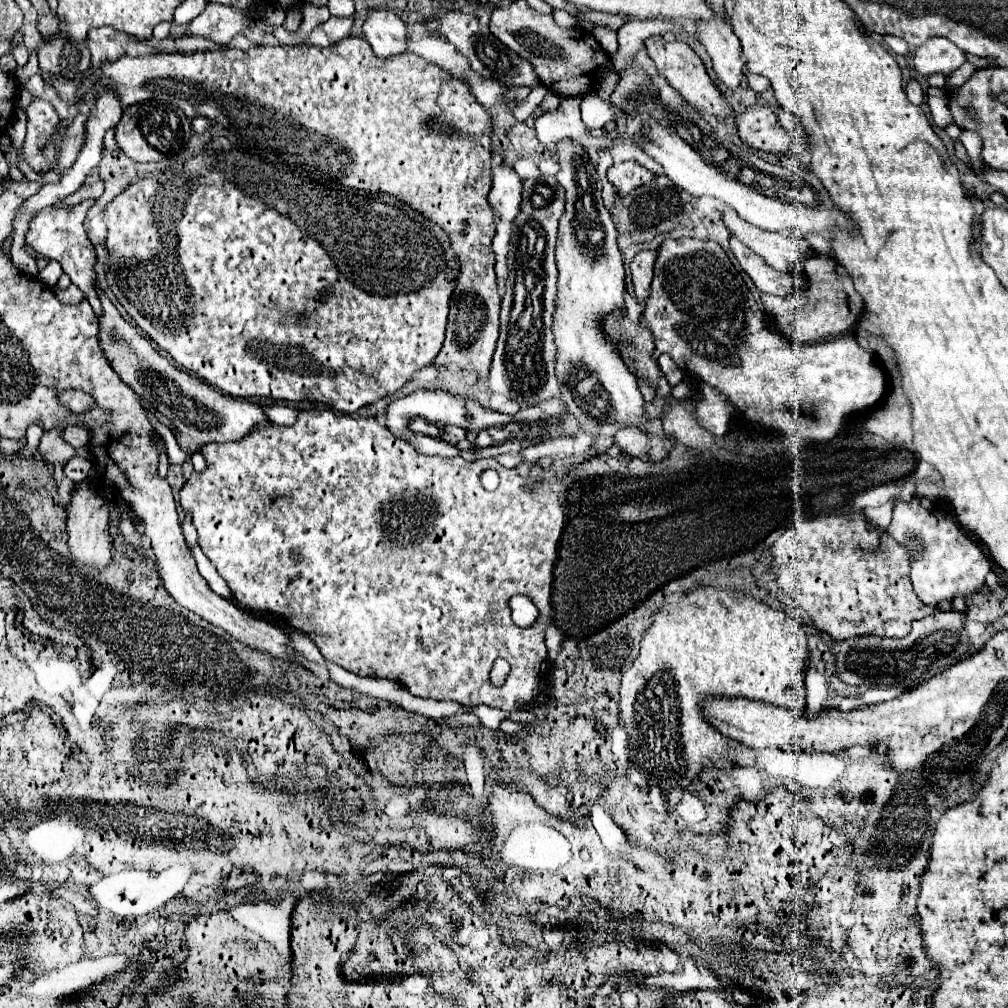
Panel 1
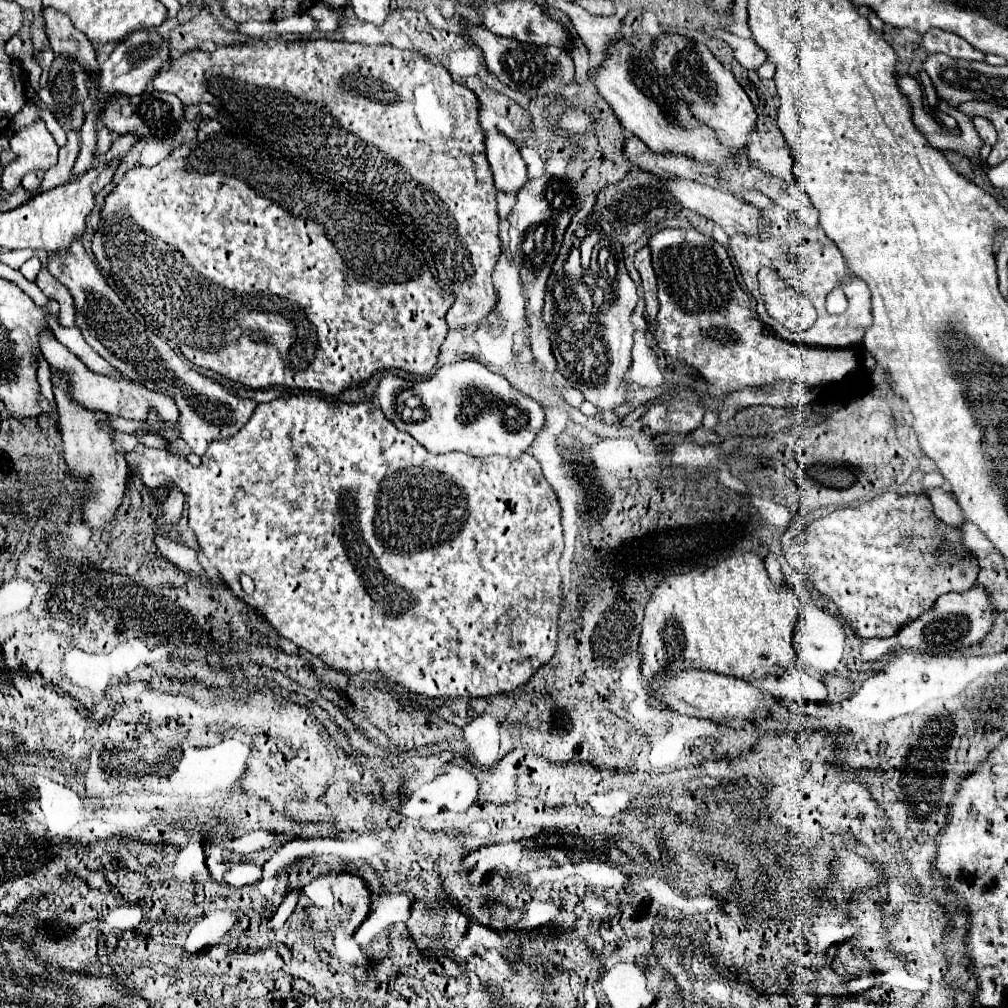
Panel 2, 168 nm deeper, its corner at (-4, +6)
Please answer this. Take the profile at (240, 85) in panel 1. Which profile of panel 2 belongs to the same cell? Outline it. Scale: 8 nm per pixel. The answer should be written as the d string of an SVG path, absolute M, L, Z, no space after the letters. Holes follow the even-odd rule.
M276 40L276 42L260 42L260 44L240 44L240 46L218 46L214 52L190 50L184 52L180 58L170 60L168 68L160 68L158 74L152 78L150 86L158 92L168 92L178 96L184 106L194 104L212 104L218 108L220 114L238 114L238 128L260 128L260 144L270 150L270 154L286 156L290 162L300 164L302 168L310 170L310 174L318 174L322 180L330 182L332 186L342 186L344 192L352 194L354 198L362 198L368 202L390 202L394 208L394 216L400 222L400 228L414 240L420 238L424 242L424 250L430 250L436 260L436 270L440 276L440 284L450 288L456 302L446 314L446 322L450 330L466 330L468 326L480 328L488 322L488 316L494 312L498 298L496 288L492 284L494 266L500 258L500 240L498 240L498 212L496 212L496 188L492 182L492 172L484 154L484 132L480 128L478 112L480 102L472 90L452 80L450 72L440 66L432 64L426 56L418 54L416 50L400 50L394 46L366 46L366 44L352 44L352 42L334 42L334 40ZM428 164L438 164L438 174L430 174L426 170Z

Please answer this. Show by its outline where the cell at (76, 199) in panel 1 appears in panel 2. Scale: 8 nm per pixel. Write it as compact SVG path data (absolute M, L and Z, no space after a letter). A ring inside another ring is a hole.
M130 134L128 136L118 136L116 140L114 140L114 144L112 144L112 148L104 154L104 160L102 162L112 162L112 160L116 160L116 158L122 158L132 146L134 146L134 142L136 142L138 138L132 138Z

